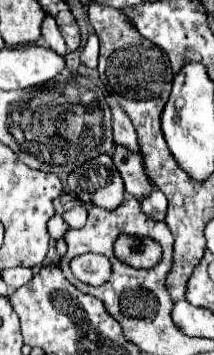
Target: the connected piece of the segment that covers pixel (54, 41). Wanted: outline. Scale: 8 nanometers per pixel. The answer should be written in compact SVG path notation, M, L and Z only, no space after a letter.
M47 16L47 18L43 20L41 34L43 34L43 38L45 38L45 42L47 42L49 48L57 50L59 54L65 54L65 52L67 52L65 40L63 40L63 36L61 36L61 32L59 32L59 28L57 28L57 24L55 24L55 20L53 20L51 16Z

